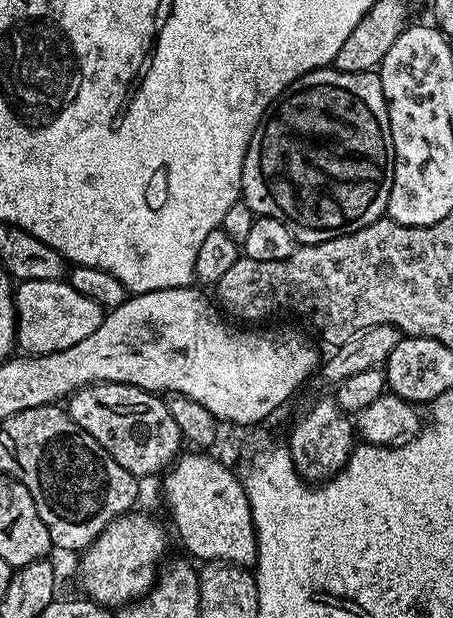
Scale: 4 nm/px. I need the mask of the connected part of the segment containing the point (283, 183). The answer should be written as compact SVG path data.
M335 68L312 70L303 74L298 80L294 80L281 92L280 97L268 107L267 114L261 118L252 139L248 145L248 151L244 157L242 168L242 184L240 192L242 201L252 209L253 215L261 218L273 218L282 224L295 236L297 243L305 246L313 246L326 240L334 240L343 234L354 232L358 228L366 228L366 224L376 222L387 211L388 188L390 185L390 142L386 137L388 129L388 106L384 103L384 93L380 84L379 73L342 72Z

